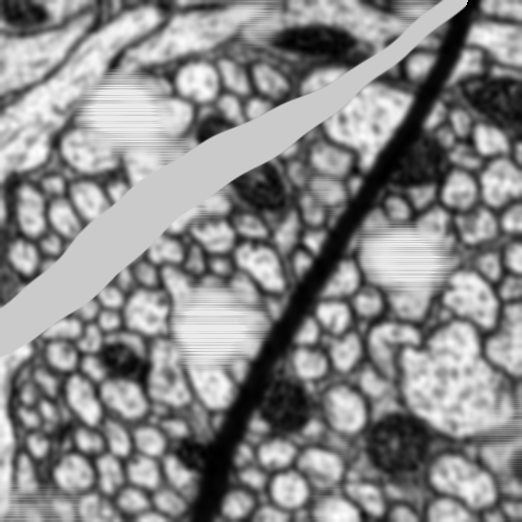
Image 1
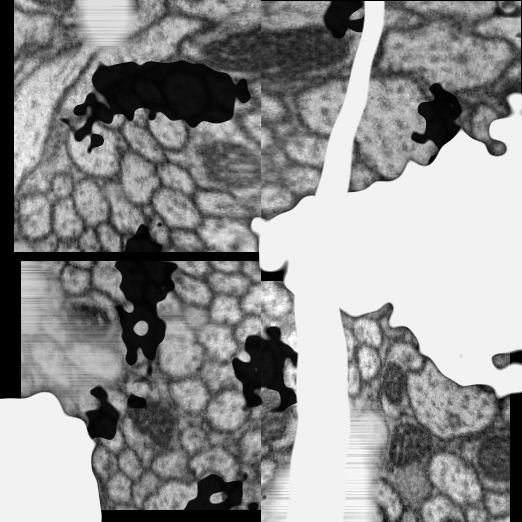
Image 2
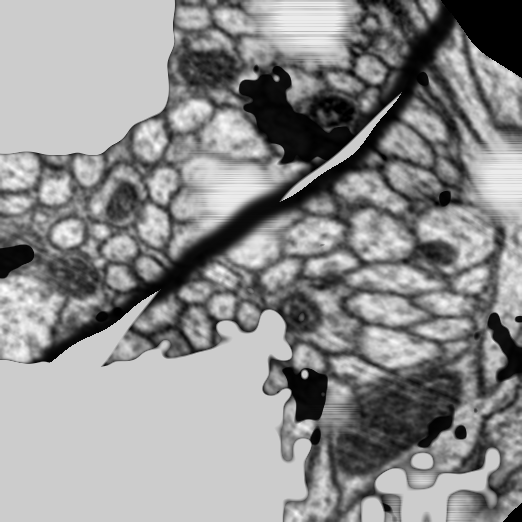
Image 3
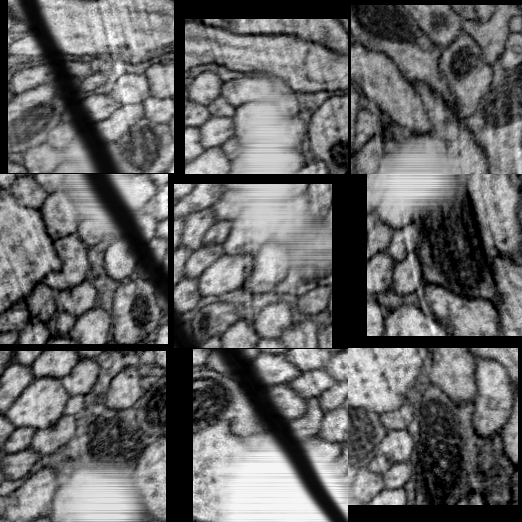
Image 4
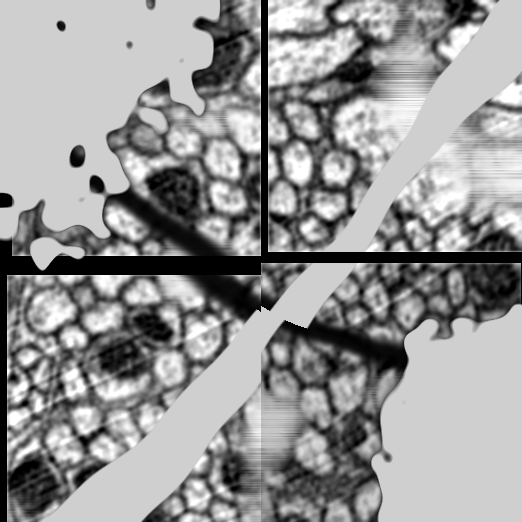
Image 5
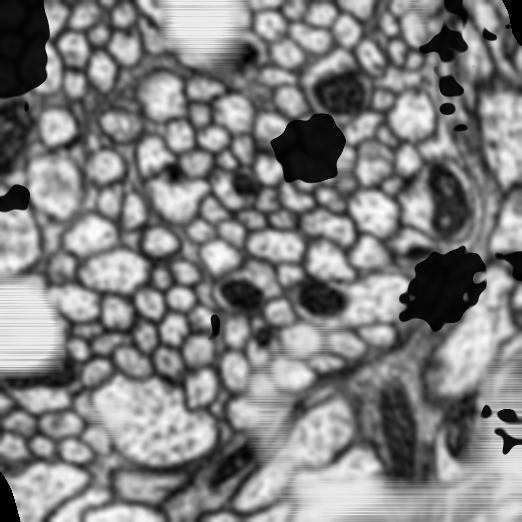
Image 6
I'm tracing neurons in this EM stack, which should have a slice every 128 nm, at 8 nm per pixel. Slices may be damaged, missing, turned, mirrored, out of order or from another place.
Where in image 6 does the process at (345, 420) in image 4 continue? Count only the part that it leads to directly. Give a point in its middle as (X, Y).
(96, 370)

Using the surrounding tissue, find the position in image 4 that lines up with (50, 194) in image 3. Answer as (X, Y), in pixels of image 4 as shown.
(85, 378)

